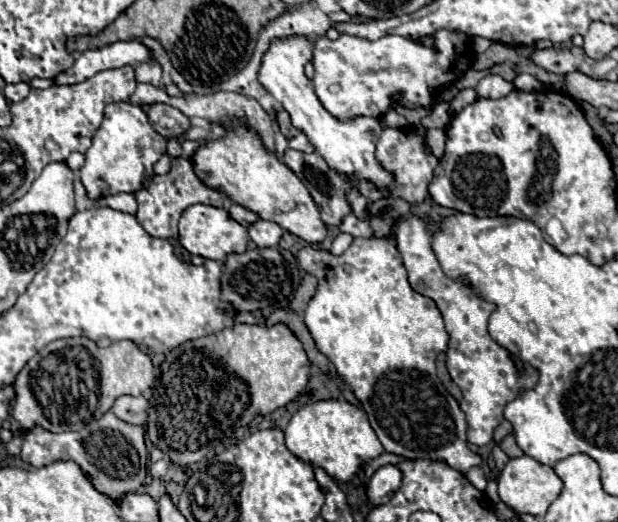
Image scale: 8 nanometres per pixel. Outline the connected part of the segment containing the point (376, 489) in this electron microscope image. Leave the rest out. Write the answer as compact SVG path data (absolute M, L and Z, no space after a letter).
M384 465L374 471L368 487L366 487L366 497L372 505L382 505L388 503L398 491L402 483L402 471L396 465Z

